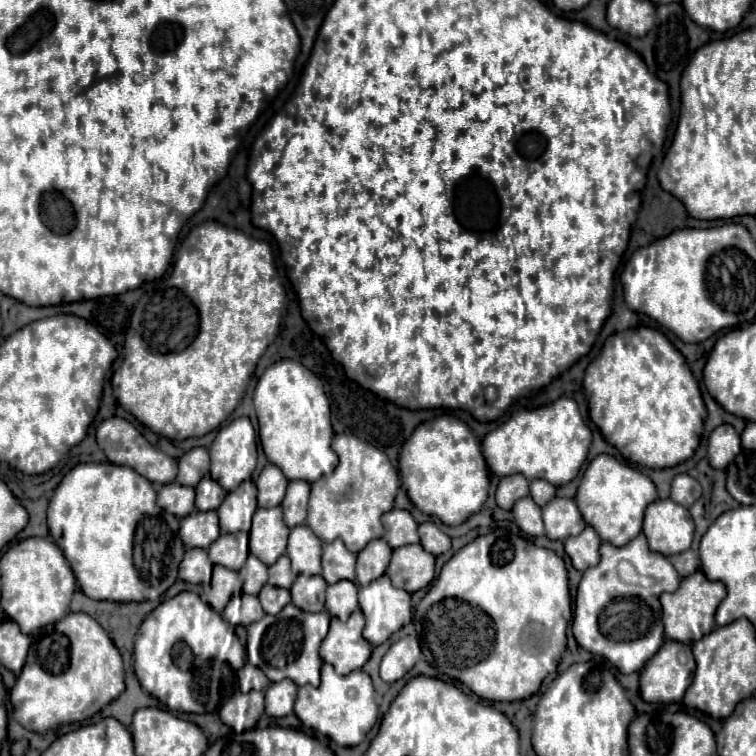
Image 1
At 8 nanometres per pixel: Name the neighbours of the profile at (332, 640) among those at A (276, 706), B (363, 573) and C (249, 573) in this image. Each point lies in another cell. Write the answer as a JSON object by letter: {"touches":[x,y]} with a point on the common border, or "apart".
{"A":"apart","B":"apart","C":"apart"}

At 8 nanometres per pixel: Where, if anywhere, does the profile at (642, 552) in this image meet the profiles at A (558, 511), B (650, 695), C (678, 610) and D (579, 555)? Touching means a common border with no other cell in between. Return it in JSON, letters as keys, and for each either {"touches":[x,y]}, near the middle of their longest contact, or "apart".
{"A":"apart","B":{"touches":[652,656]},"C":{"touches":[661,607]},"D":{"touches":[598,561]}}

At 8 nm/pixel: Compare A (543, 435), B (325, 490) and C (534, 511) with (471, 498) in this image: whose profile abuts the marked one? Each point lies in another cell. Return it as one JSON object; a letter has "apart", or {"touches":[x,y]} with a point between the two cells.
{"A":{"touches":[484,457]},"B":{"touches":[399,477]},"C":"apart"}

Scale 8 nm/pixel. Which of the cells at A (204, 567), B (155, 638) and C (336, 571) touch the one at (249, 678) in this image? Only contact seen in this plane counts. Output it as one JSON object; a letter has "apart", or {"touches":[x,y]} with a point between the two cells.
{"A":"apart","B":{"touches":[236,675]},"C":"apart"}

